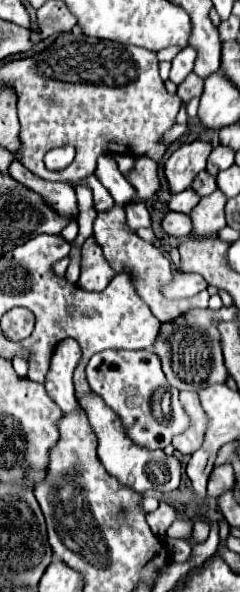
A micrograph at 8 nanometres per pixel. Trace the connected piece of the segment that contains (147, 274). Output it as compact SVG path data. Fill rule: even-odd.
M120 206L98 212L98 216L94 220L94 238L102 246L106 260L110 262L110 266L116 272L130 272L130 278L134 282L138 296L148 304L152 314L164 324L164 322L174 322L174 318L180 318L182 314L192 310L192 306L207 308L208 291L202 291L192 298L174 302L164 300L164 296L160 294L160 288L162 288L162 284L172 280L171 262L169 258L165 258L165 254L162 254L161 248L140 240L136 234L130 234L130 230L124 226L124 220L126 220L126 212Z

